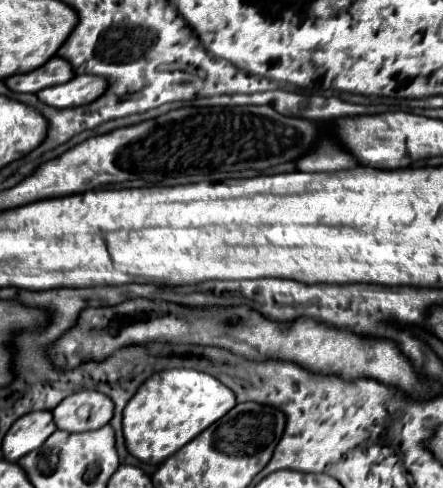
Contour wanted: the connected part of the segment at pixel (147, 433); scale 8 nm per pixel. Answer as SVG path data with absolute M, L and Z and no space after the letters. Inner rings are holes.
M167 369L149 377L129 399L123 411L123 435L131 455L159 465L235 405L229 387L195 369Z

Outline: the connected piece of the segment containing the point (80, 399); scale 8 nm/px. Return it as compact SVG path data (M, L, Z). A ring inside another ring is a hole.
M77 391L65 397L53 411L57 429L79 433L107 425L113 417L113 401L99 391Z

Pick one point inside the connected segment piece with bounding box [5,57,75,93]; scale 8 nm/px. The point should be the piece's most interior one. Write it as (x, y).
(56, 71)

